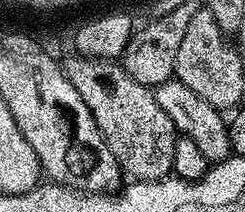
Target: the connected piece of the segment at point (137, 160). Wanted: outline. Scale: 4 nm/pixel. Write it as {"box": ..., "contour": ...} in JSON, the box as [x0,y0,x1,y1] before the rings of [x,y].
{"box":[65,57,177,182],"contour":[[[74,57],[65,62],[67,79],[77,92],[81,92],[89,112],[93,112],[93,120],[97,120],[101,136],[105,136],[113,156],[119,161],[120,171],[141,182],[156,182],[159,178],[168,177],[172,173],[177,131],[173,120],[169,120],[161,104],[157,104],[154,89],[137,84],[137,80],[124,72],[118,61]]]}

